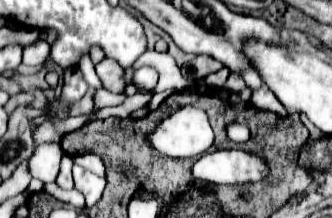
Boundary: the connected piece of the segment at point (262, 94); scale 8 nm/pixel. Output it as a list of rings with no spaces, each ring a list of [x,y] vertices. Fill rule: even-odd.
[[[261,87],[261,89],[257,89],[257,91],[253,91],[251,93],[251,99],[249,99],[257,109],[261,109],[261,111],[269,111],[269,113],[275,113],[279,119],[283,119],[283,117],[287,117],[287,111],[285,111],[285,107],[279,103],[279,99],[267,89],[267,87]]]

